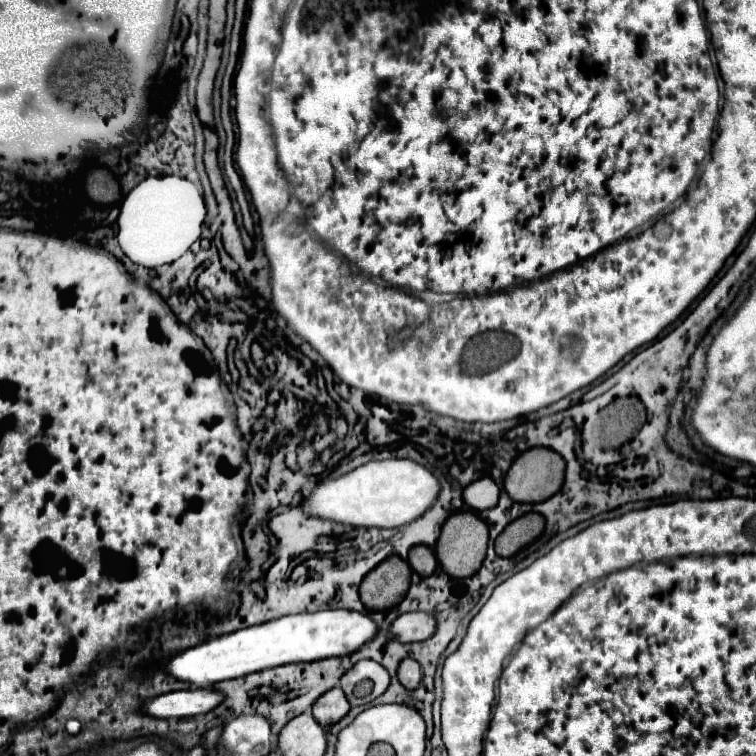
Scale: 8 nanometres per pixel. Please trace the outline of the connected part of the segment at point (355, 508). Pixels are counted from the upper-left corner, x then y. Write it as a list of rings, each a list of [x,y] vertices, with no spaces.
[[[391,458],[371,460],[343,476],[323,480],[299,506],[311,518],[323,518],[355,528],[399,528],[425,514],[437,500],[439,492],[441,482],[423,464],[407,458]]]

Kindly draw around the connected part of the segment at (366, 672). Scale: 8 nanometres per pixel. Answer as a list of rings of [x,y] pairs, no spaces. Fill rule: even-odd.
[[[359,660],[341,678],[341,688],[353,706],[365,706],[381,696],[389,688],[389,682],[389,672],[381,664],[373,660]]]

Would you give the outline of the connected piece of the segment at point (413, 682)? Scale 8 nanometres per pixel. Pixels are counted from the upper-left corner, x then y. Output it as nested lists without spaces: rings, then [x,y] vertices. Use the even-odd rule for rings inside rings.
[[[405,658],[405,662],[399,664],[397,678],[407,690],[415,690],[415,688],[419,688],[419,684],[423,680],[423,670],[413,658]]]

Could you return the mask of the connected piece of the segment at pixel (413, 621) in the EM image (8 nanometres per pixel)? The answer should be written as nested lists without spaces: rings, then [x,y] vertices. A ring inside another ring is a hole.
[[[427,612],[401,614],[391,626],[391,634],[399,642],[423,642],[431,638],[435,630],[437,630],[437,618]]]

